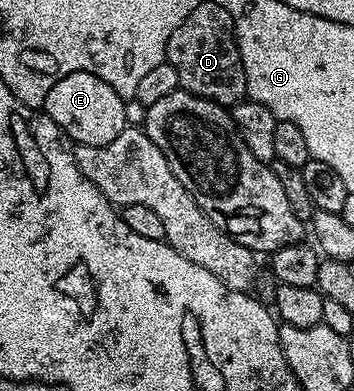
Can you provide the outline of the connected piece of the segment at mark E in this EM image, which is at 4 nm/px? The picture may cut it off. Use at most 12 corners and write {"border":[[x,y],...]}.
{"border":[[87,71],[51,86],[43,111],[72,143],[127,127],[124,97]]}

